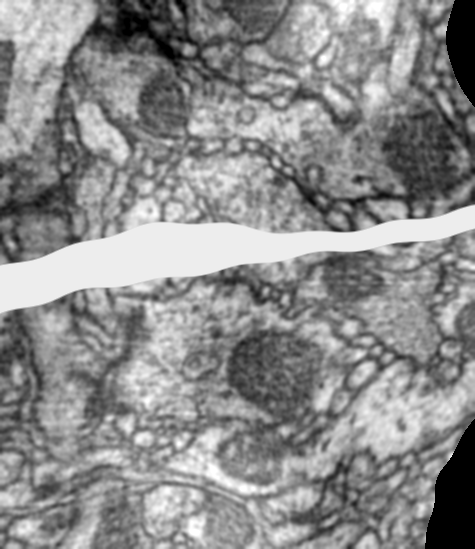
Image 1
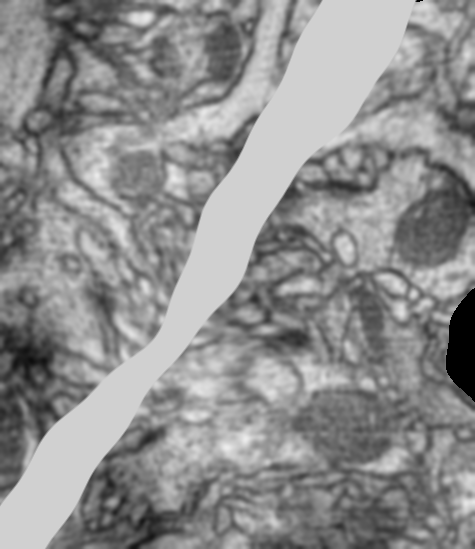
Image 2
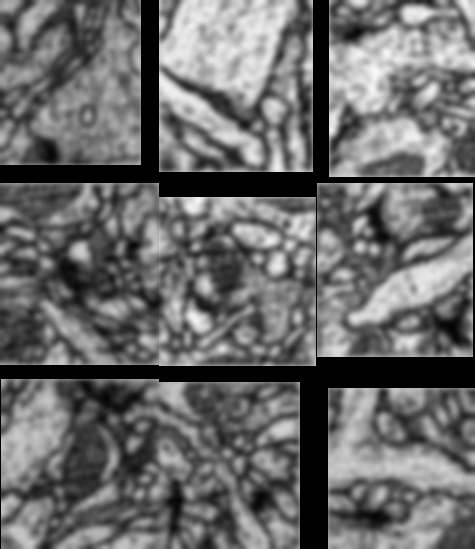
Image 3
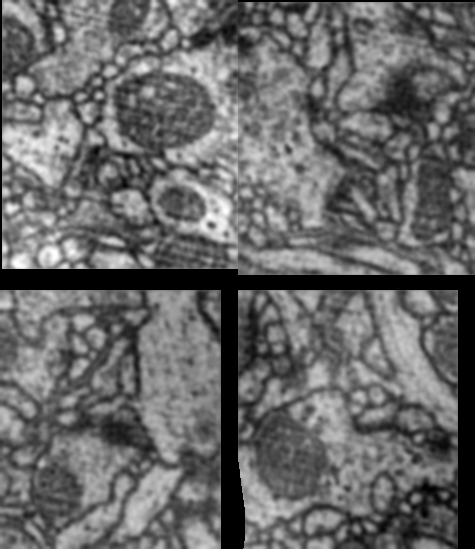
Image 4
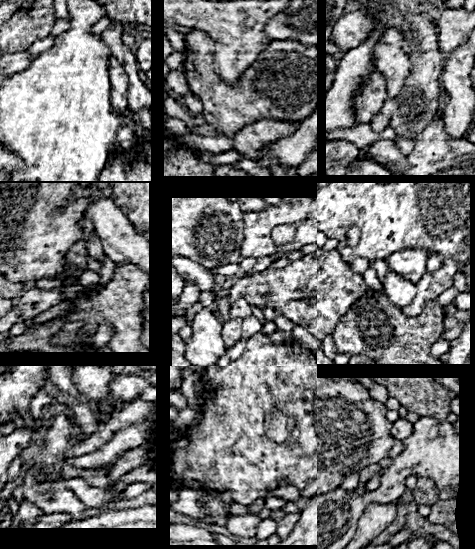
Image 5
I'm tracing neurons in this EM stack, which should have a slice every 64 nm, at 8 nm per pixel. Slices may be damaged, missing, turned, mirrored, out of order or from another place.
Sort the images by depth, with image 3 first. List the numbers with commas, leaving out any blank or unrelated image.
3, 2, 4, 5, 1

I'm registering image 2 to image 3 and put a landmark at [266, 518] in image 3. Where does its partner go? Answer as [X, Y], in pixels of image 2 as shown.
[302, 362]

